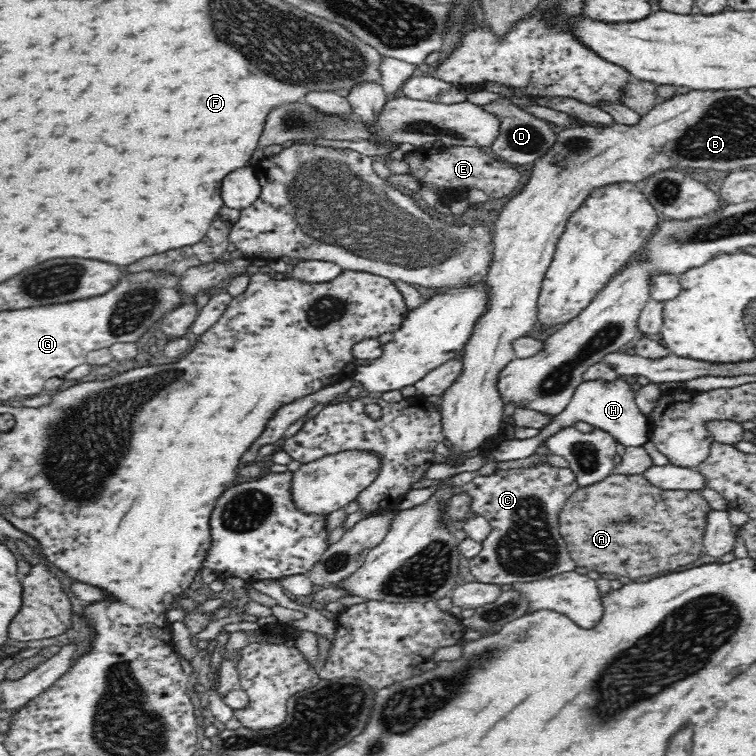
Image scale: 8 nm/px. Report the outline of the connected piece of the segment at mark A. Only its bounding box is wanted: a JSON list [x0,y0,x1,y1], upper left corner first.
[559,473,711,578]

